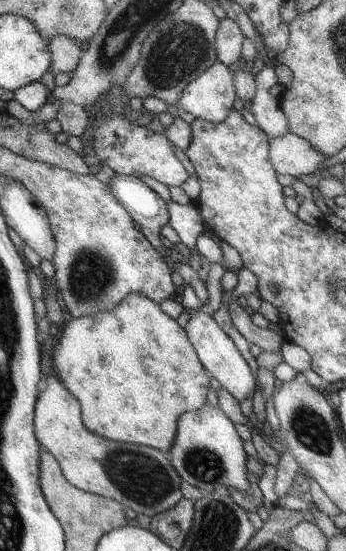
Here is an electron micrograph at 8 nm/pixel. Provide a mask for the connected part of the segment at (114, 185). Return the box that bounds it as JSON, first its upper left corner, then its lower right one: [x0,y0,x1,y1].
[108,174,171,256]

